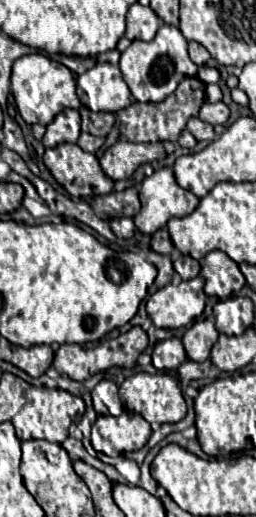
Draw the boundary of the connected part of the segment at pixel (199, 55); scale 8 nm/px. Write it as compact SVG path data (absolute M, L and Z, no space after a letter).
M190 41L190 43L188 43L188 51L190 51L190 59L192 59L196 65L204 65L204 63L208 63L208 59L210 59L208 49L204 49L204 45L200 45L200 43L196 43L196 41Z

